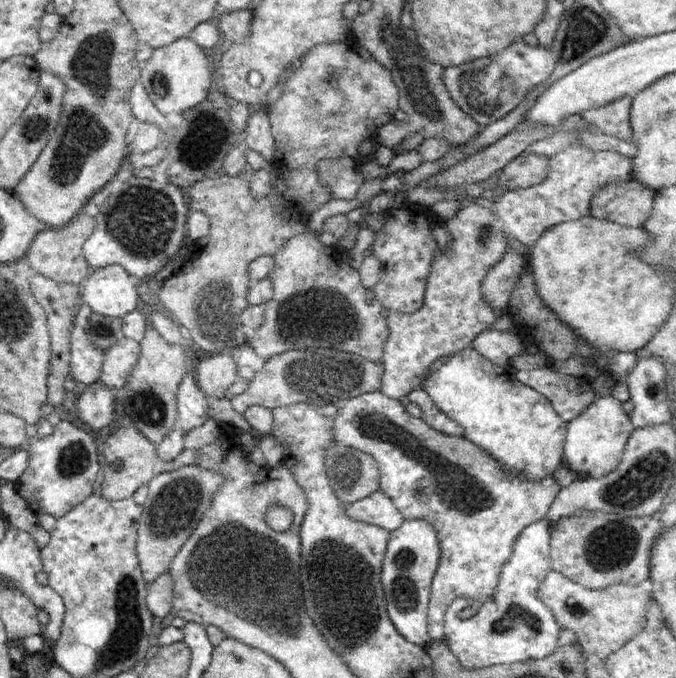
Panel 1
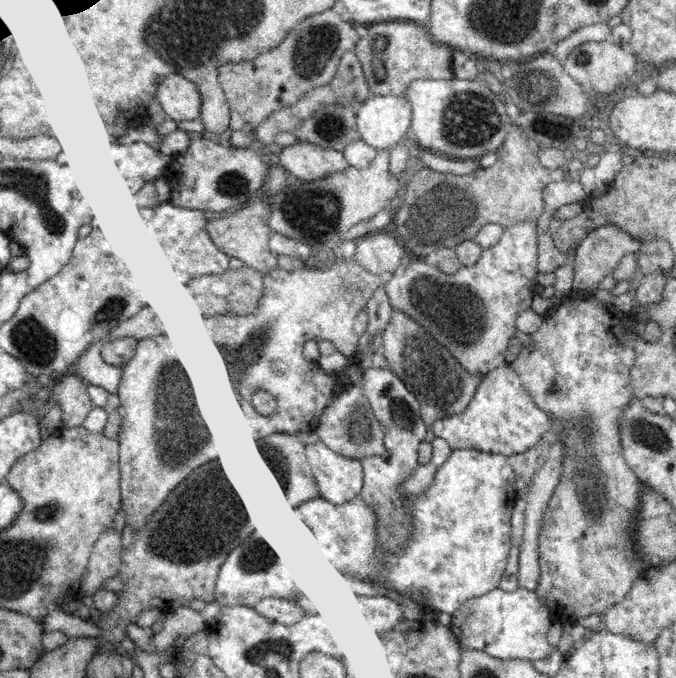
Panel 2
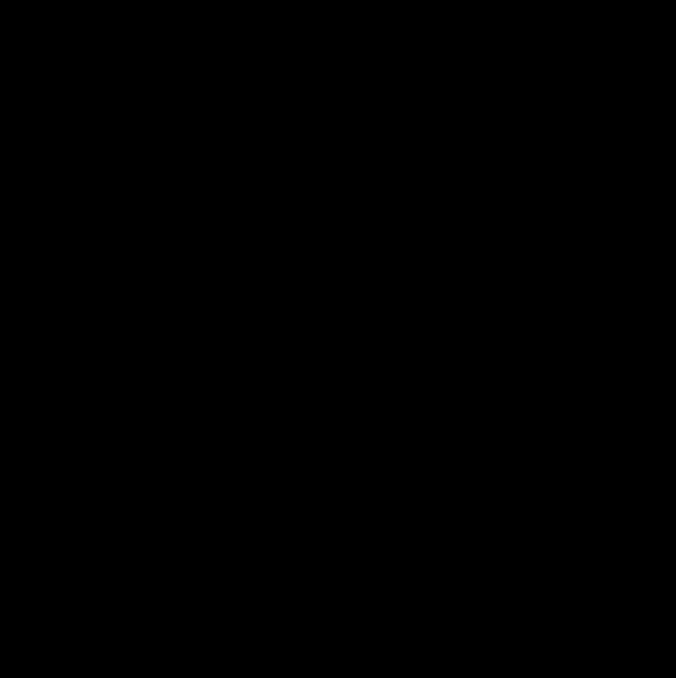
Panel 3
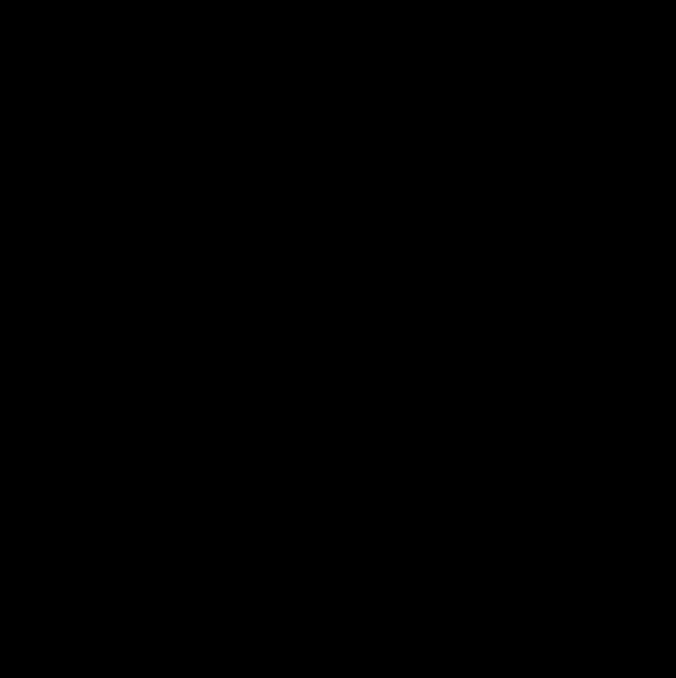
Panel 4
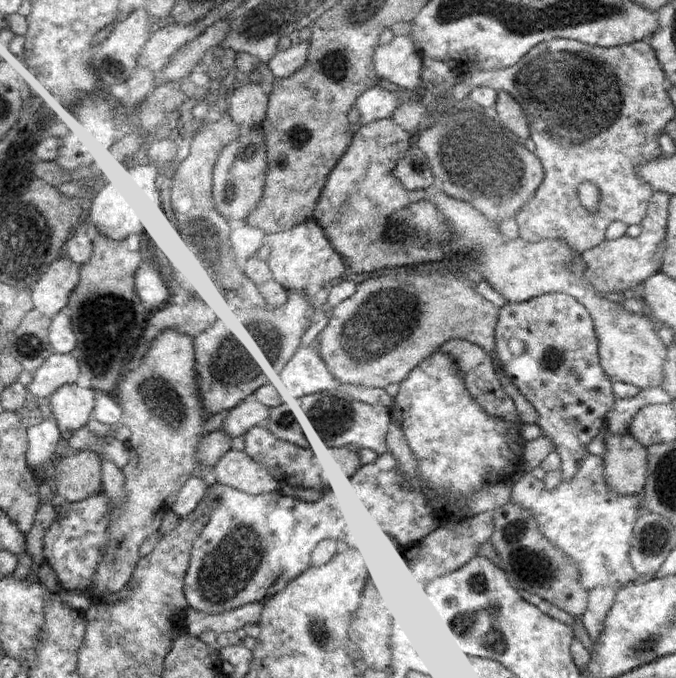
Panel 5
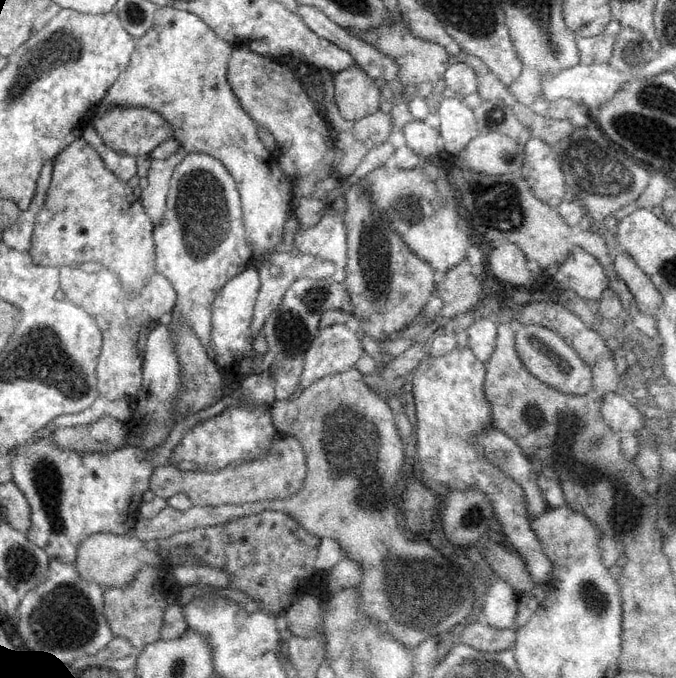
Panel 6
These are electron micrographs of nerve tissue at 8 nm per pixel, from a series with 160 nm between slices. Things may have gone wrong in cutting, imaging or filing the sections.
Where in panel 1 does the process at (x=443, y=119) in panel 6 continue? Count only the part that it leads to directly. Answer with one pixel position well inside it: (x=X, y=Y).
(x=119, y=361)

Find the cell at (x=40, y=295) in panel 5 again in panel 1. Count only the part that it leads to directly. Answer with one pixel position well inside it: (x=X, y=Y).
(x=109, y=292)

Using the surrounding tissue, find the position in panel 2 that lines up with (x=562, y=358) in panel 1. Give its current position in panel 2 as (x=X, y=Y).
(x=560, y=555)

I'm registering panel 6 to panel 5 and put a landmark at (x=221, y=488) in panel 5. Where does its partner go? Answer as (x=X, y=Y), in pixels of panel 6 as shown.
(x=275, y=224)

